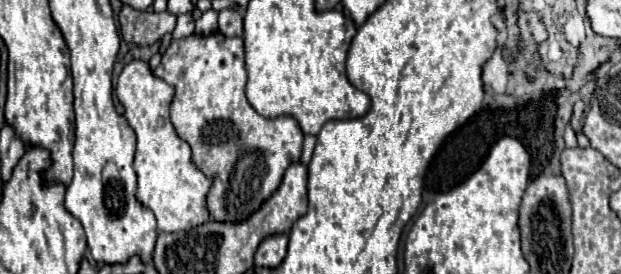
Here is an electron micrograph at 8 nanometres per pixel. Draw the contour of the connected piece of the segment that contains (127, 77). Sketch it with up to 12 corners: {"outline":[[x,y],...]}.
{"outline":[[146,62],[116,96],[136,134],[138,200],[160,232],[208,222],[212,180],[168,116],[174,90]]}

